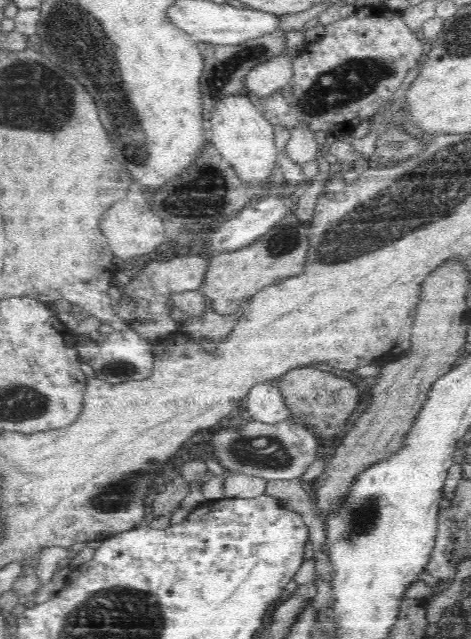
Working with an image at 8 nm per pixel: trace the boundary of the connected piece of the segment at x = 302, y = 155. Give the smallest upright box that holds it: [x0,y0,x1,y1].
[285,125,322,165]

